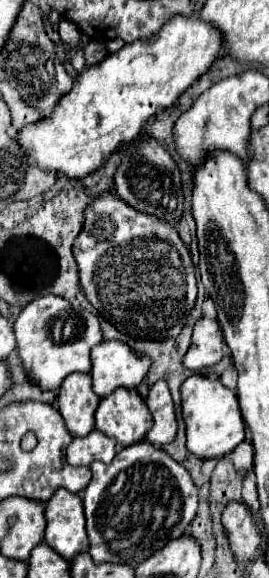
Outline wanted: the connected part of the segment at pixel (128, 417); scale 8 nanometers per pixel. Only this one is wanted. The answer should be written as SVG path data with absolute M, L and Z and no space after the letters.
M119 387L101 399L95 413L95 427L107 437L113 437L119 449L143 441L151 425L153 417L137 389Z

